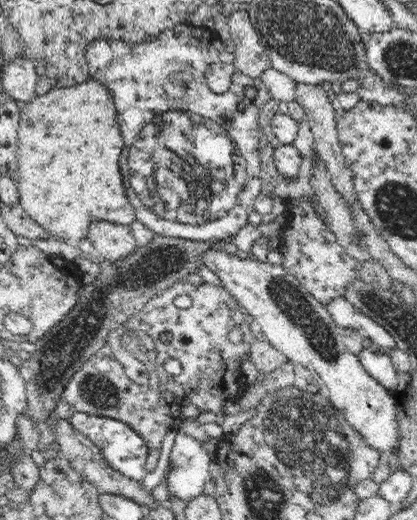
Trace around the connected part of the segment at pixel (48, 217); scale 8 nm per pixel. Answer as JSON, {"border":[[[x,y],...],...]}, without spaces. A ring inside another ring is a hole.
{"border":[[[91,78],[90,81],[84,81],[75,84],[74,87],[52,87],[52,89],[43,94],[37,95],[32,101],[26,102],[22,109],[21,119],[18,128],[18,147],[17,147],[17,163],[18,163],[18,181],[17,187],[19,192],[19,201],[27,215],[38,223],[40,227],[48,231],[48,234],[56,240],[65,241],[67,243],[77,242],[88,236],[88,228],[94,221],[104,221],[112,224],[128,226],[136,220],[135,209],[127,197],[125,191],[126,183],[120,175],[119,159],[124,147],[124,141],[120,136],[120,128],[115,108],[115,101],[112,98],[111,92],[108,91],[99,81]]]}

